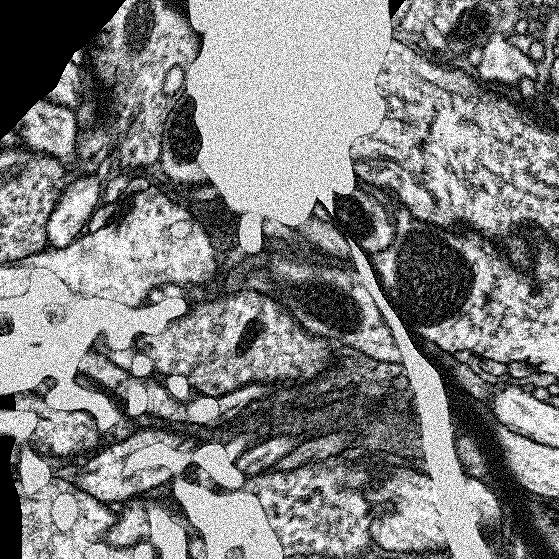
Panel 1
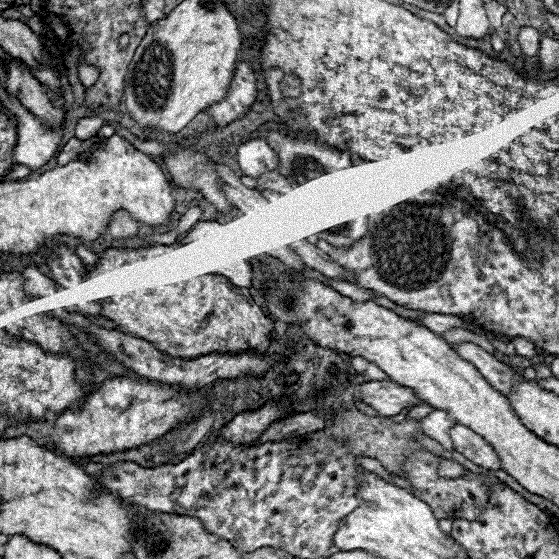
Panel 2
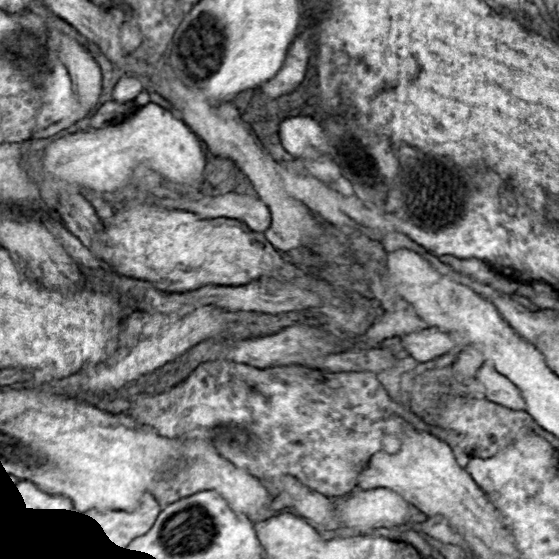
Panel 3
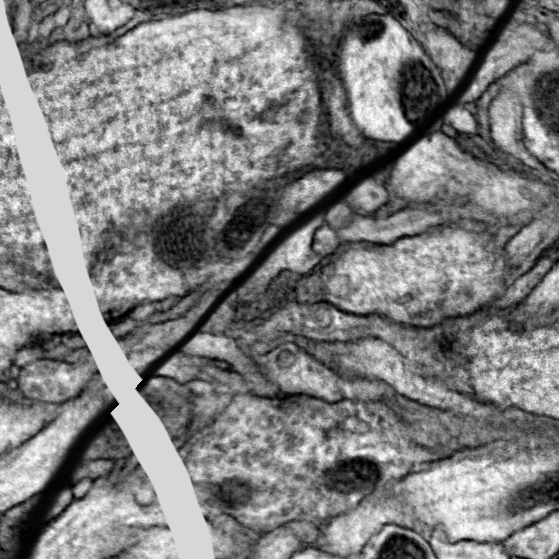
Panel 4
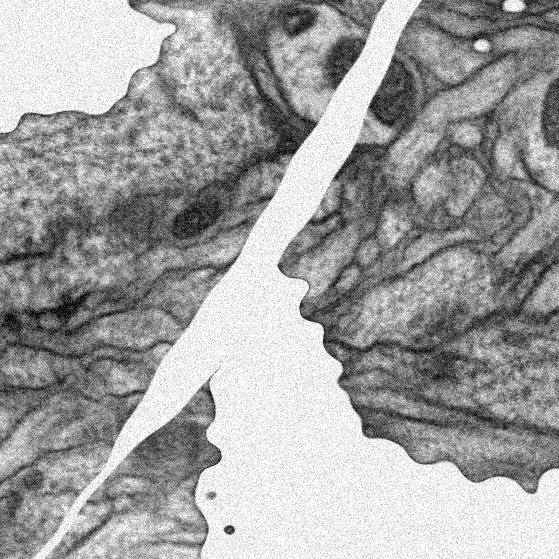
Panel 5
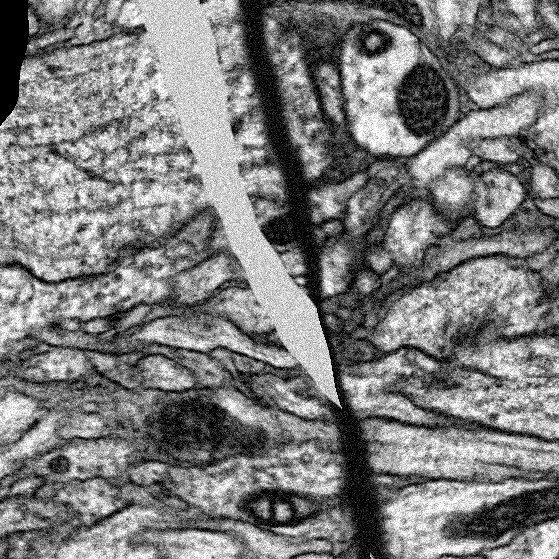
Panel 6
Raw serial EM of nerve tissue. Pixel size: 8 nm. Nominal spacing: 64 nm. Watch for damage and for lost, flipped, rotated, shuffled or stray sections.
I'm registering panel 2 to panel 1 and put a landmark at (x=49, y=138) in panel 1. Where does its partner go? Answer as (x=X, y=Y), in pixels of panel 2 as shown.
(x=8, y=79)

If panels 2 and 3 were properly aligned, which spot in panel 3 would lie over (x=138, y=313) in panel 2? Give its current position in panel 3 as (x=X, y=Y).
(x=146, y=257)

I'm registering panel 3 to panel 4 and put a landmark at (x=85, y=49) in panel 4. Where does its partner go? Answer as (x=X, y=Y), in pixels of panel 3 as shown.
(x=521, y=21)

